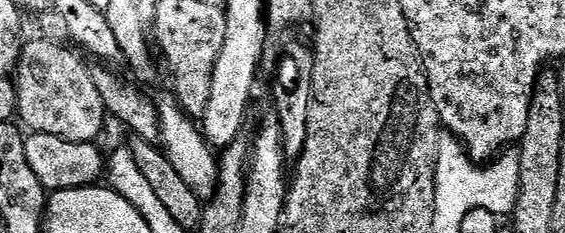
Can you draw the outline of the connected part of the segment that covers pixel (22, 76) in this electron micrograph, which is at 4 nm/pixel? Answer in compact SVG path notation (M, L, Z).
M27 40L23 44L16 78L17 116L22 117L30 133L56 135L65 141L93 142L102 124L108 121L106 105L100 99L100 91L96 91L91 66L86 66L87 62L70 49L54 41Z

